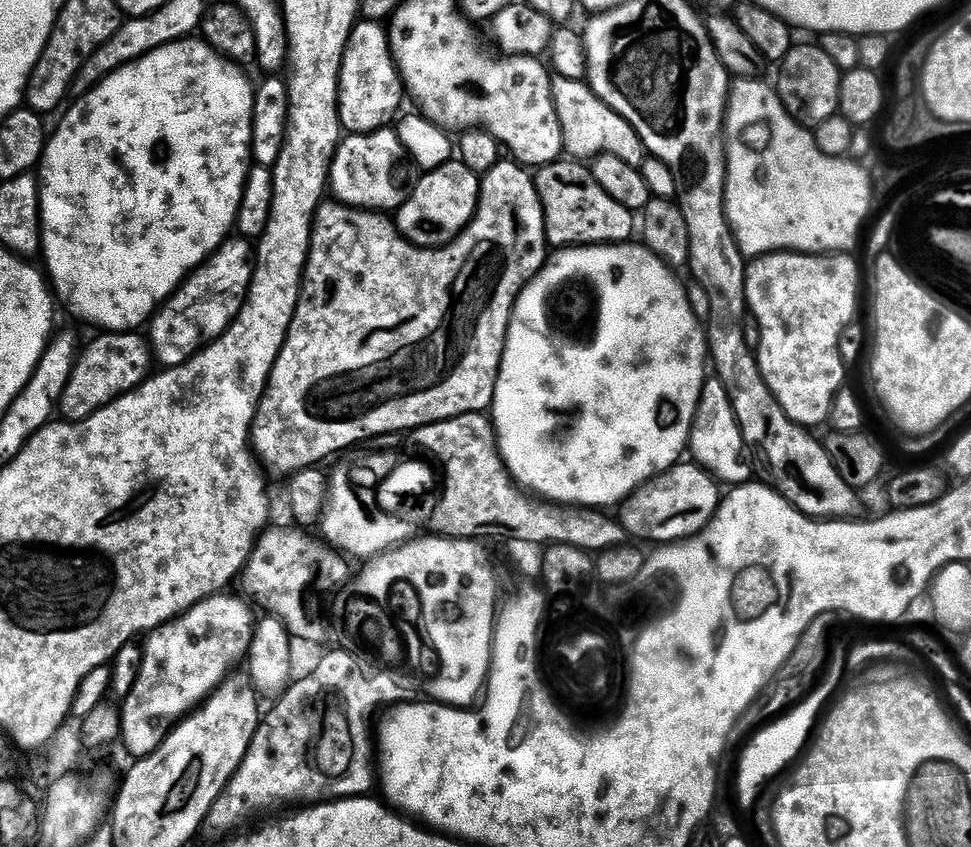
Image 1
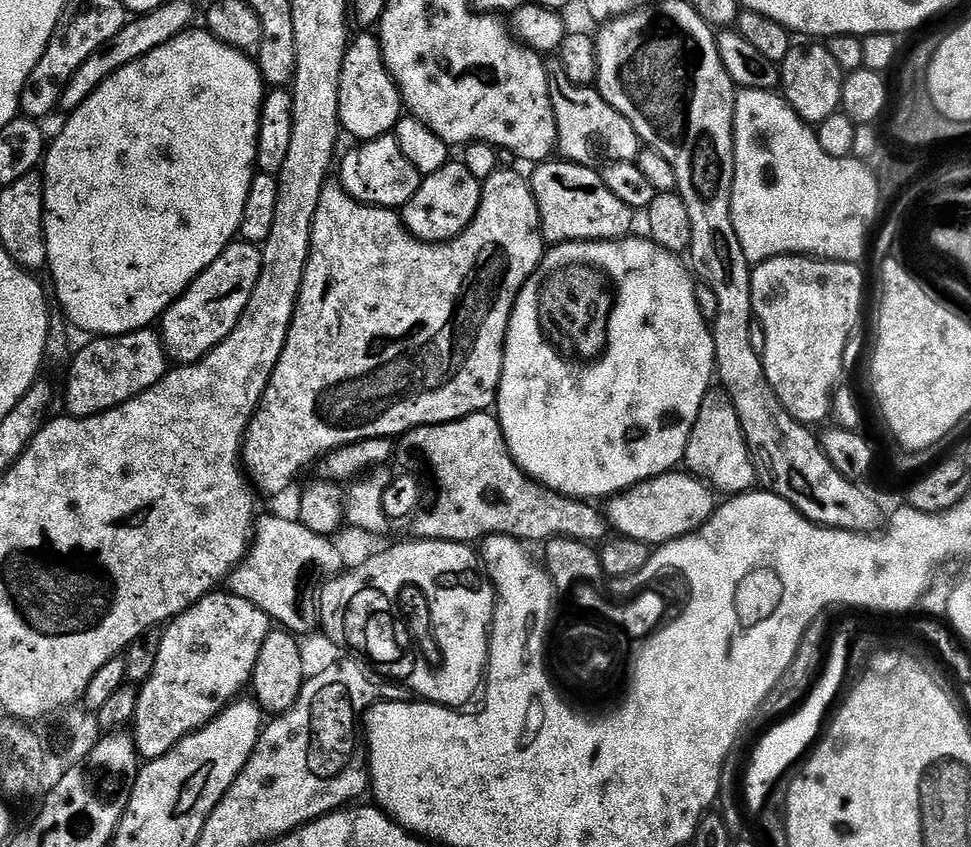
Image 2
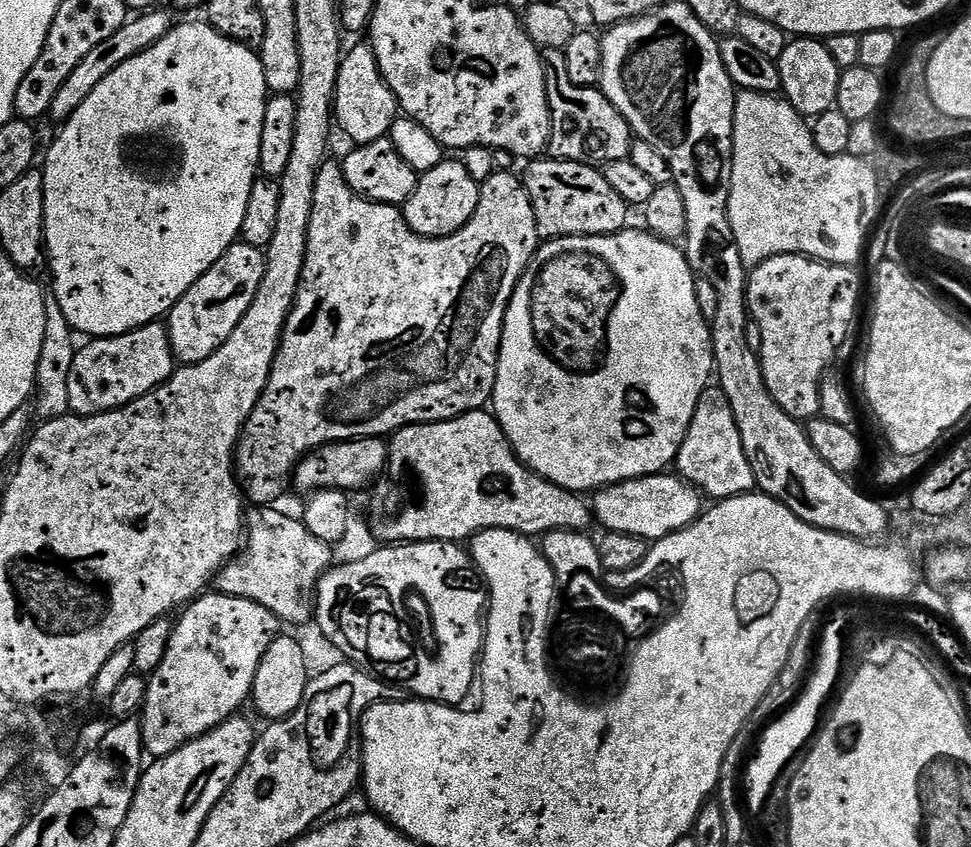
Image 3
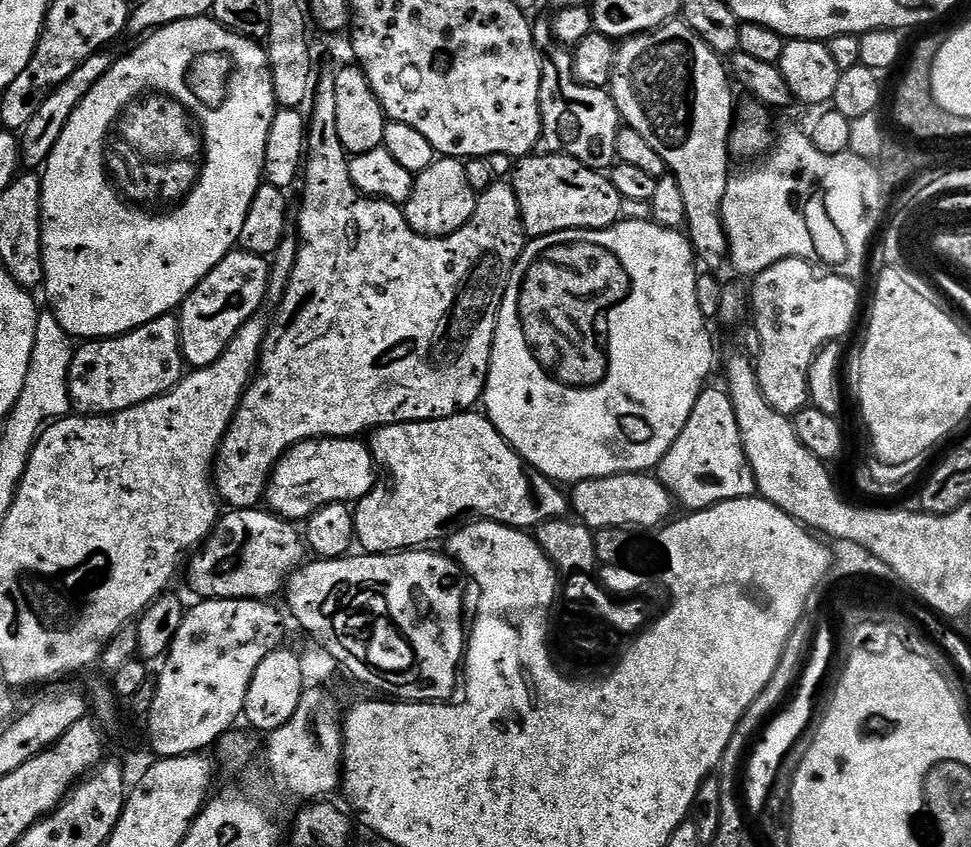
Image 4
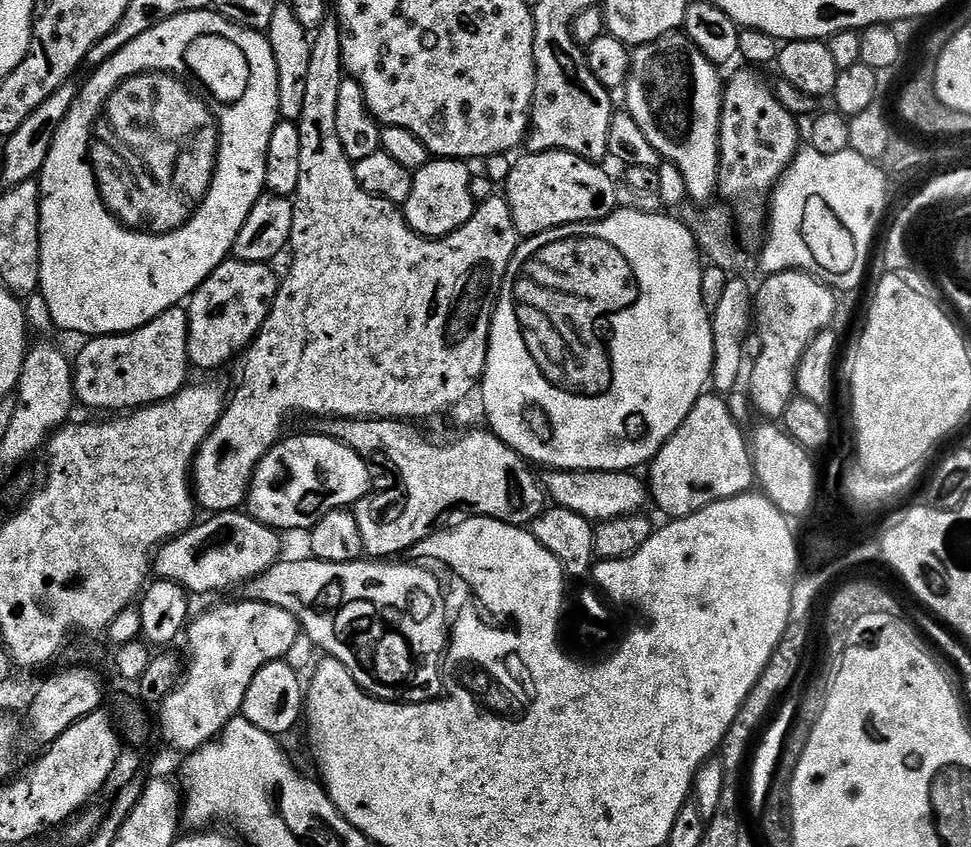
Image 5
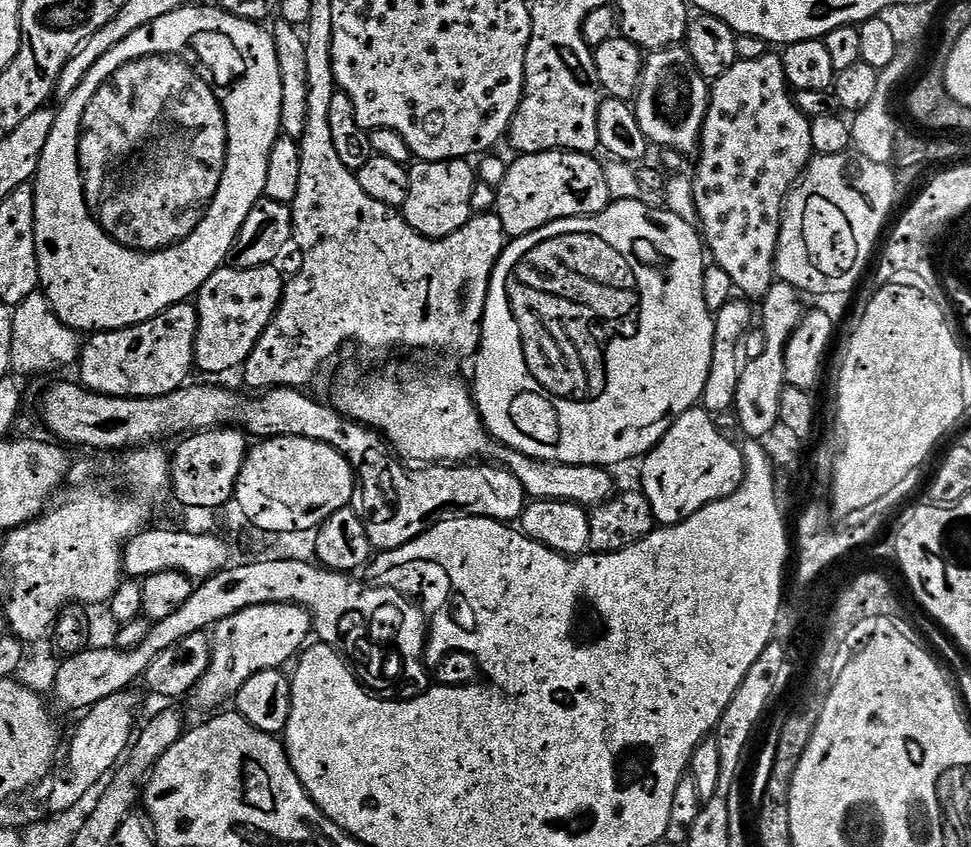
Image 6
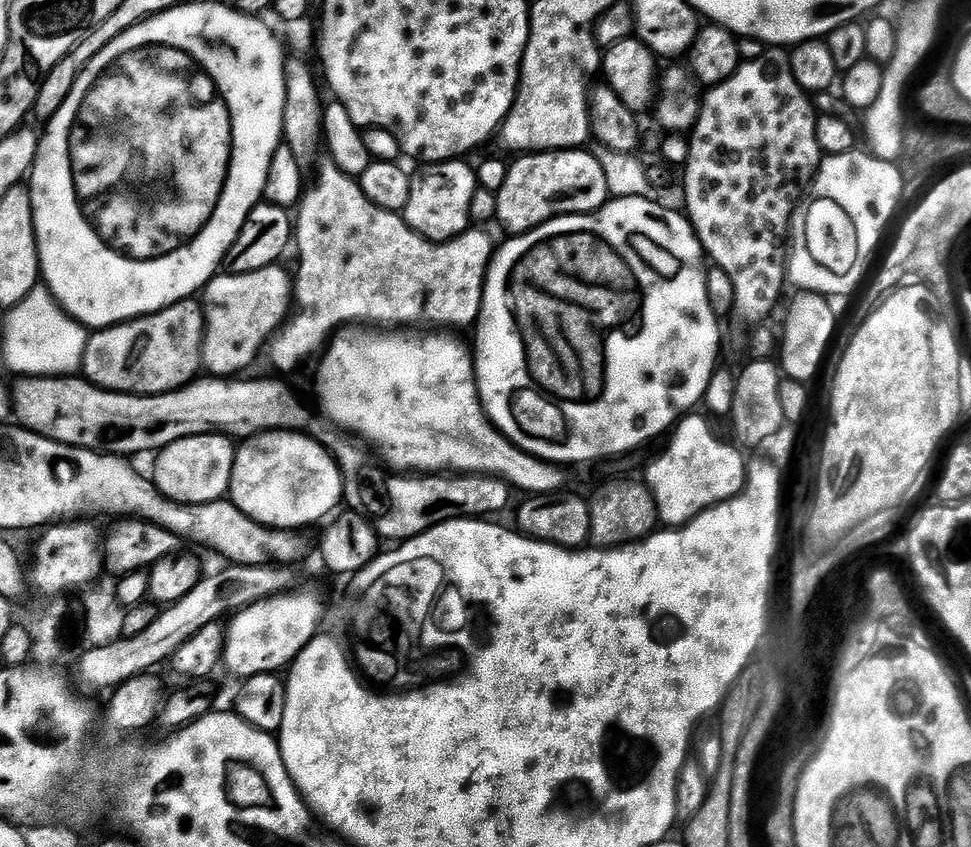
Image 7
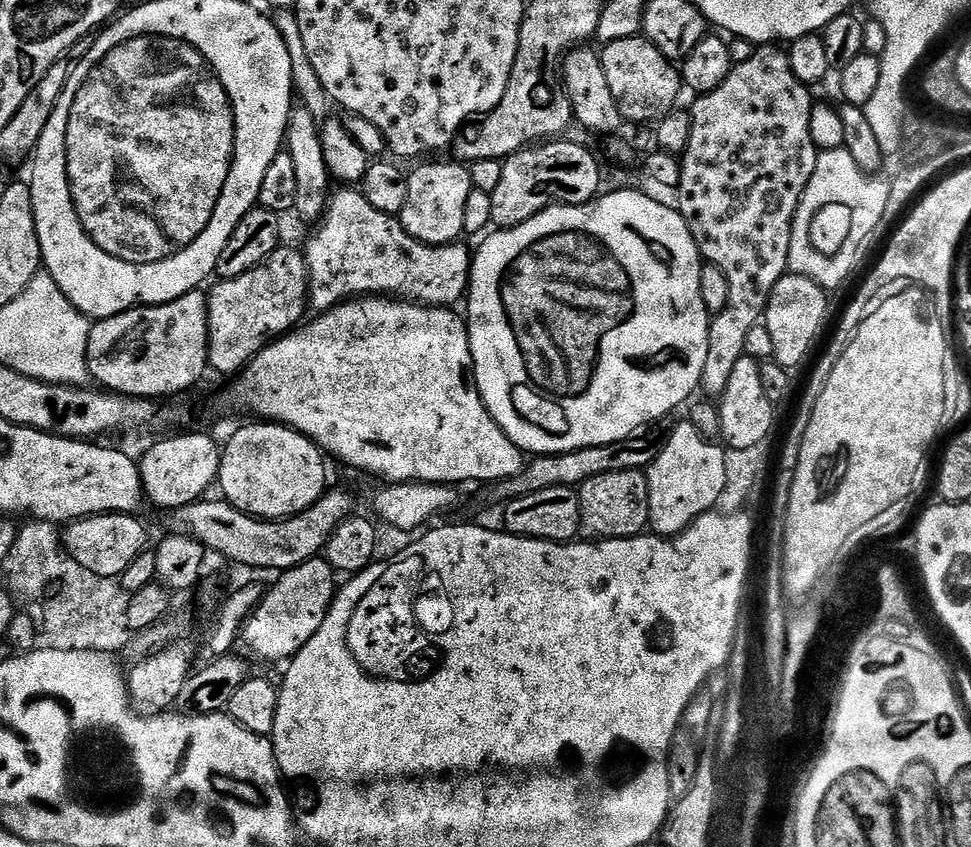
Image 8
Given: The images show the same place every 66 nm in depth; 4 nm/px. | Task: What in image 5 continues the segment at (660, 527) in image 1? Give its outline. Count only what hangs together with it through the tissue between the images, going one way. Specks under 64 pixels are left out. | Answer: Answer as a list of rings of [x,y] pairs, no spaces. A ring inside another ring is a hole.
[[[552,470],[547,473],[548,477],[543,477],[542,483],[546,489],[547,495],[550,497],[551,503],[558,508],[565,508],[566,510],[574,510],[574,514],[582,514],[582,518],[593,522],[602,520],[613,520],[614,518],[622,518],[623,516],[635,516],[645,511],[644,507],[650,504],[650,488],[647,483],[644,484],[639,480],[639,475],[632,472],[607,472],[606,470],[578,470],[577,472],[562,472],[559,470]]]

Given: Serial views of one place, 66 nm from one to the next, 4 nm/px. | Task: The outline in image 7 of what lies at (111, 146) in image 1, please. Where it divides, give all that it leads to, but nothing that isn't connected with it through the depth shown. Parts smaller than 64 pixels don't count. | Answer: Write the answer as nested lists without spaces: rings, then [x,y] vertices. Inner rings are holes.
[[[186,2],[174,10],[150,16],[138,26],[130,26],[130,30],[118,34],[110,46],[102,46],[102,50],[86,62],[86,70],[82,70],[78,82],[74,82],[74,90],[70,90],[66,102],[62,102],[58,114],[47,121],[45,128],[48,129],[43,129],[30,173],[36,244],[40,248],[40,274],[61,308],[85,329],[112,328],[126,320],[154,314],[179,300],[195,297],[221,271],[224,255],[230,250],[234,238],[238,238],[250,210],[261,203],[270,162],[282,147],[284,138],[286,48],[281,37],[279,40],[260,20],[263,19],[259,15],[237,12],[224,2]],[[156,40],[188,48],[189,52],[196,52],[208,68],[212,68],[212,76],[220,81],[232,105],[236,122],[236,160],[233,160],[232,176],[219,211],[207,232],[192,248],[185,248],[183,252],[152,264],[130,264],[108,252],[88,231],[88,225],[77,212],[76,174],[71,162],[69,129],[81,97],[85,96],[85,89],[92,80],[100,77],[102,66],[114,62],[116,53],[124,52],[124,49]]]

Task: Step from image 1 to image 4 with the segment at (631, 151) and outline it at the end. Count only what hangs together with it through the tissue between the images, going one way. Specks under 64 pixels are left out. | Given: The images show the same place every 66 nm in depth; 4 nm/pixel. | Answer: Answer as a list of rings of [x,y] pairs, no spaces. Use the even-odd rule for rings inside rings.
[[[547,19],[535,21],[532,37],[540,51],[542,70],[539,151],[546,156],[569,156],[588,168],[611,169],[617,163],[618,134],[622,127],[620,111],[611,95],[605,89],[591,88],[578,82],[571,51],[552,35],[552,25]]]

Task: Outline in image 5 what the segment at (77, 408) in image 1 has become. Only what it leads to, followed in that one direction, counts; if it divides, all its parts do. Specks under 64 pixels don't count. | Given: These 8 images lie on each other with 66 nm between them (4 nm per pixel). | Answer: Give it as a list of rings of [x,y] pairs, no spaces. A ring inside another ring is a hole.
[[[177,306],[158,314],[146,326],[132,332],[121,332],[115,336],[93,336],[74,360],[75,399],[88,408],[97,408],[104,414],[120,414],[125,410],[146,408],[178,394],[189,383],[188,362],[188,309]]]

